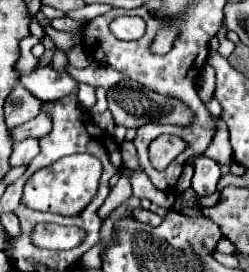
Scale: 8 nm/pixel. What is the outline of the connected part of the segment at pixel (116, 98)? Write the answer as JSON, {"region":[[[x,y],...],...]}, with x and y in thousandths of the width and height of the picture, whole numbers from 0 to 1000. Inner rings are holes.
{"region":[[[490,294],[434,331],[434,397],[458,426],[458,449],[498,471],[554,471],[570,456],[699,456],[699,463],[755,463],[779,449],[779,412],[715,360],[635,346],[538,294]]]}

